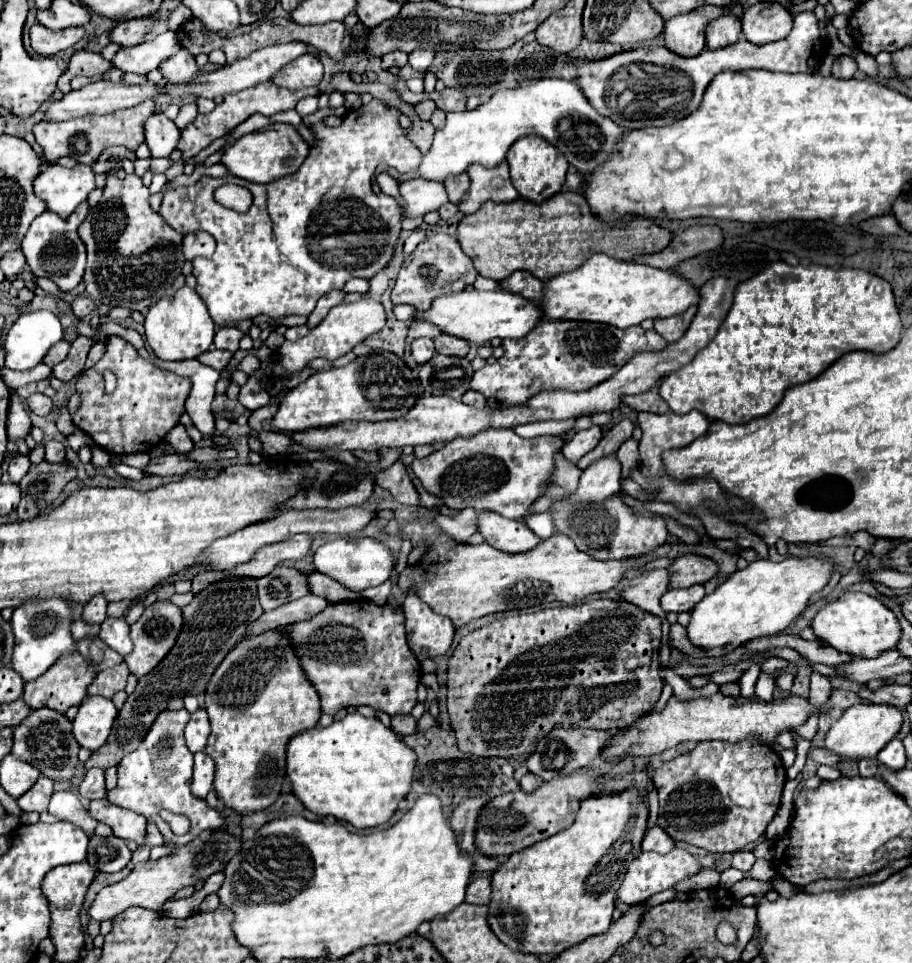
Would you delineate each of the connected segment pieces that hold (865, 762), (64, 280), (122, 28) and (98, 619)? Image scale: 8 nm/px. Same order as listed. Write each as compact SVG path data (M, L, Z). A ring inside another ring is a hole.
M873 758L861 759L858 762L858 767L859 767L859 774L863 777L875 776L878 770L875 763L875 759Z
M86 201L80 203L80 207L76 207L76 211L68 219L56 215L54 211L44 211L32 221L22 241L22 251L28 259L32 273L36 277L50 277L60 287L60 291L72 291L82 281L86 265L86 247L78 237L78 227L84 223L86 215L88 215Z
M144 17L144 19L128 19L118 23L112 31L110 31L110 41L120 43L122 47L132 47L144 41L144 35L150 31L152 23L156 23L158 19L154 17Z
M94 595L86 607L84 607L84 615L82 619L88 621L88 623L102 623L106 619L106 607L108 607L108 601L104 595Z

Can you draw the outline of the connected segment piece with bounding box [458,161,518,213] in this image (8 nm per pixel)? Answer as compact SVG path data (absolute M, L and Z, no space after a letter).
M500 163L500 167L486 169L480 165L468 167L470 175L470 191L464 195L458 209L462 213L474 213L484 201L496 201L496 203L508 203L518 199L518 191L510 183L508 163Z

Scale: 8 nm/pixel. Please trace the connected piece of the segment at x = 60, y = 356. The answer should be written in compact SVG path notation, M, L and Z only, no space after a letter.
M68 341L58 343L58 345L52 347L52 351L44 357L44 363L46 363L48 367L54 367L54 365L62 363L62 361L66 359L66 355L68 355L68 349L70 349L70 343L68 343Z

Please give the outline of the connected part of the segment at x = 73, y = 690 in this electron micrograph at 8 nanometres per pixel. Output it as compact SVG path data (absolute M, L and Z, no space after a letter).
M76 651L76 655L70 655L68 659L60 659L60 663L56 663L56 667L50 667L44 675L40 675L34 681L28 681L24 687L24 695L22 699L28 703L28 707L36 709L36 707L50 707L56 709L60 713L66 713L68 707L72 705L80 705L82 699L86 697L86 689L88 683L94 679L96 671L84 661L84 657Z

